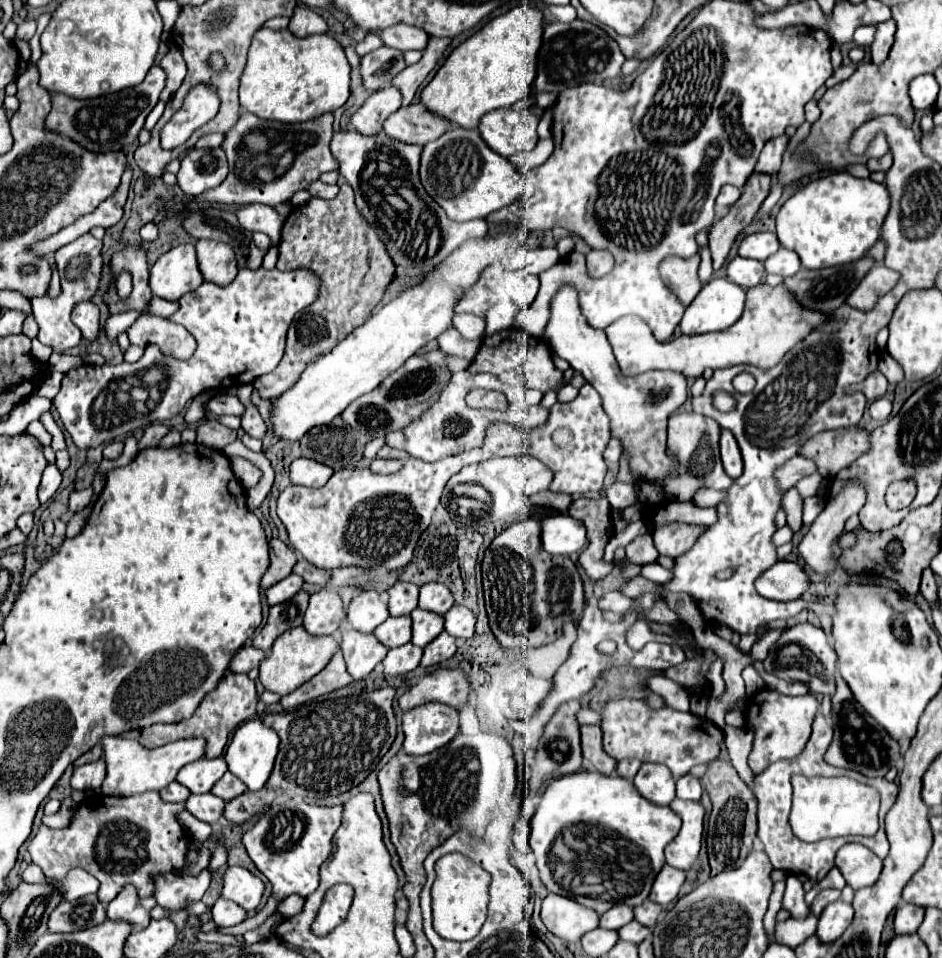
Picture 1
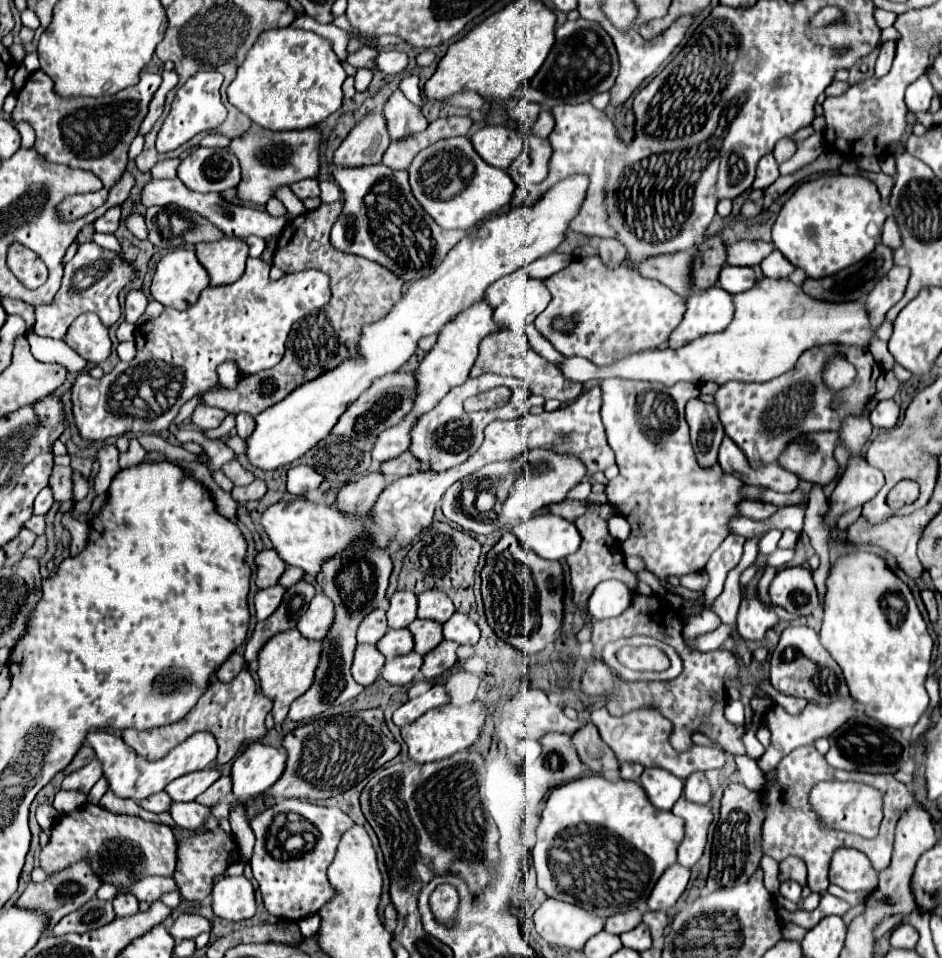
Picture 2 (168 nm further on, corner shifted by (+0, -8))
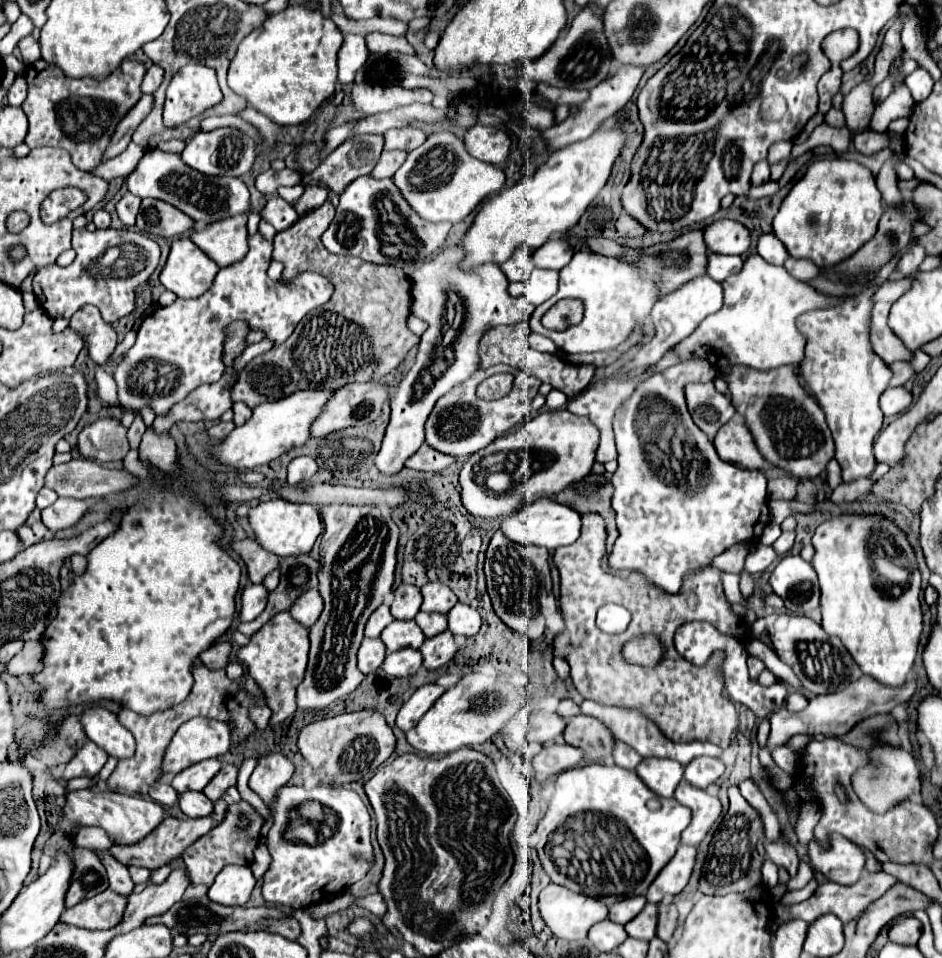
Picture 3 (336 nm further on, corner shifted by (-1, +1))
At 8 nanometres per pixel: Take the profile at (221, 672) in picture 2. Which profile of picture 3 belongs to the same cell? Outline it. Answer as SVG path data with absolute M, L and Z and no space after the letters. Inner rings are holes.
M216 642L212 648L208 648L208 650L204 650L200 654L200 660L202 660L202 664L206 668L220 670L220 668L226 668L228 658L230 658L230 652L232 652L230 642Z

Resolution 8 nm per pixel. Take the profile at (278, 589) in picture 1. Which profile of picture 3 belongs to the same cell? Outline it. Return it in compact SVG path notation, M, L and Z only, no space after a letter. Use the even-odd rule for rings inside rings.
M248 584L242 592L242 612L240 620L250 622L256 616L260 616L266 608L266 598L268 598L268 588L264 584Z

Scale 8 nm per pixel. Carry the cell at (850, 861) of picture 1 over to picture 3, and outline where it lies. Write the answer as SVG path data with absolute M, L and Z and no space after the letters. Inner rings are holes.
M840 834L832 836L830 848L824 850L816 840L810 842L808 854L812 864L832 882L838 884L854 884L860 880L862 870L866 868L866 854L848 838Z

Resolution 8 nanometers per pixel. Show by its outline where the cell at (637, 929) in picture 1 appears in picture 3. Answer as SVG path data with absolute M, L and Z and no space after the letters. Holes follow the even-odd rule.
M646 904L644 910L624 926L628 936L638 938L638 940L646 940L646 942L652 940L656 936L656 916L658 916L656 904Z

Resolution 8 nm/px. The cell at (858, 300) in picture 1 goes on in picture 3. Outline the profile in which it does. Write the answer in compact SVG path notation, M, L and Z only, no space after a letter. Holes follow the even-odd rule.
M914 246L914 248L910 248L908 252L902 254L902 258L898 260L898 270L900 270L904 276L910 276L910 274L916 272L918 264L920 264L924 258L926 258L926 254L924 254L922 246Z

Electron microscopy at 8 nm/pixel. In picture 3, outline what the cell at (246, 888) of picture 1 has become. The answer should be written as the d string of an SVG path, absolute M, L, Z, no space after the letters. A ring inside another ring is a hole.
M224 866L208 890L208 898L222 906L244 906L252 894L256 878L248 866Z

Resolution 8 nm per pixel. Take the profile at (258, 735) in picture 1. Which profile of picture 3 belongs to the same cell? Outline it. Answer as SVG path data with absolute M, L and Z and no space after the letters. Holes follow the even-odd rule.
M268 752L258 758L256 768L248 780L248 786L268 804L274 794L290 780L294 764L280 752Z

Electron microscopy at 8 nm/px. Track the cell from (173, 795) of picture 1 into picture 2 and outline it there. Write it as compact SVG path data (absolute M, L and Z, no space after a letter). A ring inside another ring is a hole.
M165 791L155 793L155 795L151 795L151 797L143 799L143 801L139 801L139 805L141 805L143 809L153 811L153 813L165 813L165 811L169 811L171 803L173 803L173 801L169 799L169 795L167 795Z

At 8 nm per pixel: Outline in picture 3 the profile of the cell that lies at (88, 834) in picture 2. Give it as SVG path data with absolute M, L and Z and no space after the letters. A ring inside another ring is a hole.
M80 790L68 792L66 804L62 808L62 818L72 822L74 826L100 826L106 830L108 838L118 846L132 846L146 838L162 820L164 808L152 800L122 794L122 792L100 792L100 790Z

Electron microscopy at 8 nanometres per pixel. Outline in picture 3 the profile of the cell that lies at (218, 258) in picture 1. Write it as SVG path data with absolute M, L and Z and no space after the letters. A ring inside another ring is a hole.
M246 214L218 220L190 236L220 268L226 268L248 254Z

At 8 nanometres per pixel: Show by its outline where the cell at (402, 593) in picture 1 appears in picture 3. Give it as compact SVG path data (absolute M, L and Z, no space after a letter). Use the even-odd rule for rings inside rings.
M400 584L394 590L394 602L390 604L390 610L396 620L412 620L418 614L420 604L422 604L420 588L412 584Z

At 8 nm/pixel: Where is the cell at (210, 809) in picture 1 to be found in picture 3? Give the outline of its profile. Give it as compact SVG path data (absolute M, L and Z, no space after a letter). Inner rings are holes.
M186 792L186 794L180 794L178 806L180 806L180 810L182 810L188 818L208 816L208 814L212 812L212 808L214 808L212 800L208 800L202 792Z

